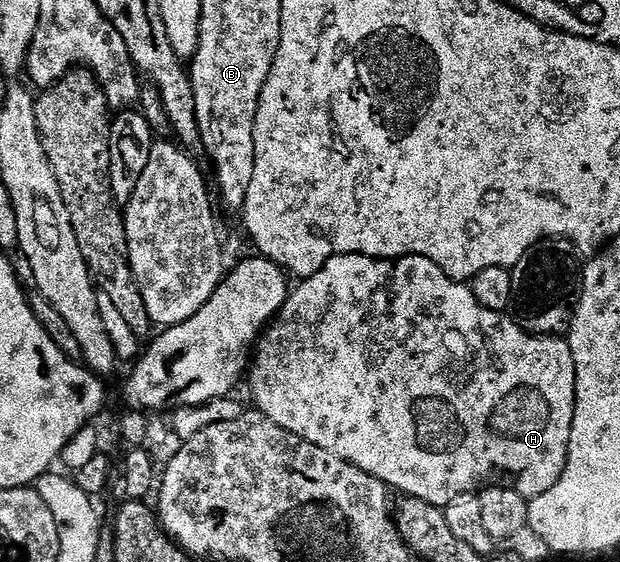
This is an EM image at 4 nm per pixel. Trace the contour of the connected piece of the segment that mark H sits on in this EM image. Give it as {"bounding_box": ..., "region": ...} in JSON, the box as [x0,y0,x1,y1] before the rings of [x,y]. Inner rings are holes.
{"bounding_box":[250,254,576,506],"region":[[[346,254],[345,256],[331,256],[324,263],[322,270],[318,270],[312,276],[305,276],[299,281],[300,284],[289,291],[284,305],[280,307],[280,313],[275,320],[269,323],[264,329],[258,343],[254,348],[254,359],[250,364],[250,376],[252,372],[252,396],[256,399],[255,407],[269,416],[278,426],[282,426],[287,432],[293,432],[296,436],[302,437],[306,442],[358,466],[362,471],[369,472],[374,478],[378,478],[382,483],[387,484],[389,489],[396,488],[405,497],[416,496],[420,500],[425,500],[437,506],[443,506],[451,502],[455,496],[460,496],[464,492],[476,492],[485,486],[507,486],[513,488],[518,494],[525,498],[541,496],[550,490],[562,478],[562,470],[566,470],[568,461],[568,451],[570,450],[570,430],[574,422],[574,410],[576,409],[576,367],[574,366],[574,354],[570,350],[567,339],[560,336],[531,336],[526,330],[522,330],[511,315],[486,310],[474,298],[471,287],[467,283],[459,280],[451,280],[440,267],[430,258],[425,256],[398,256],[394,260],[375,260],[372,256],[355,256]]]}

